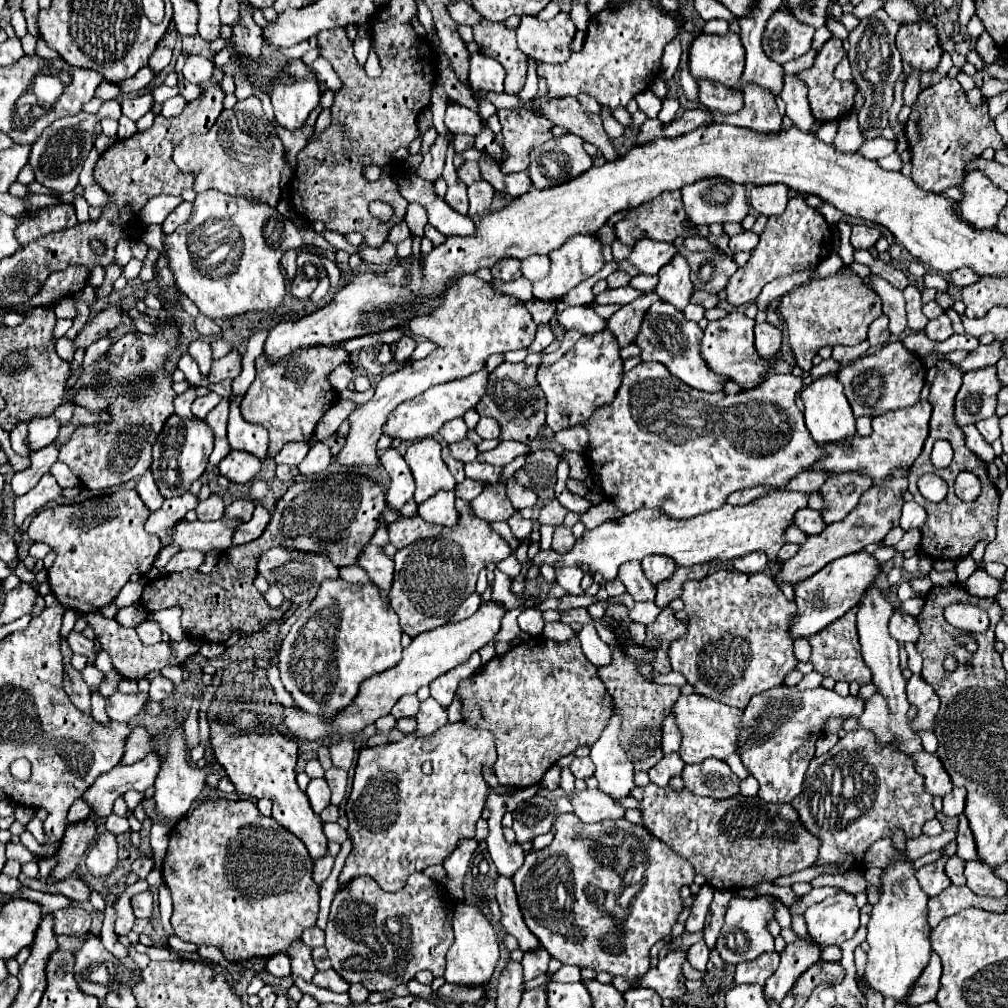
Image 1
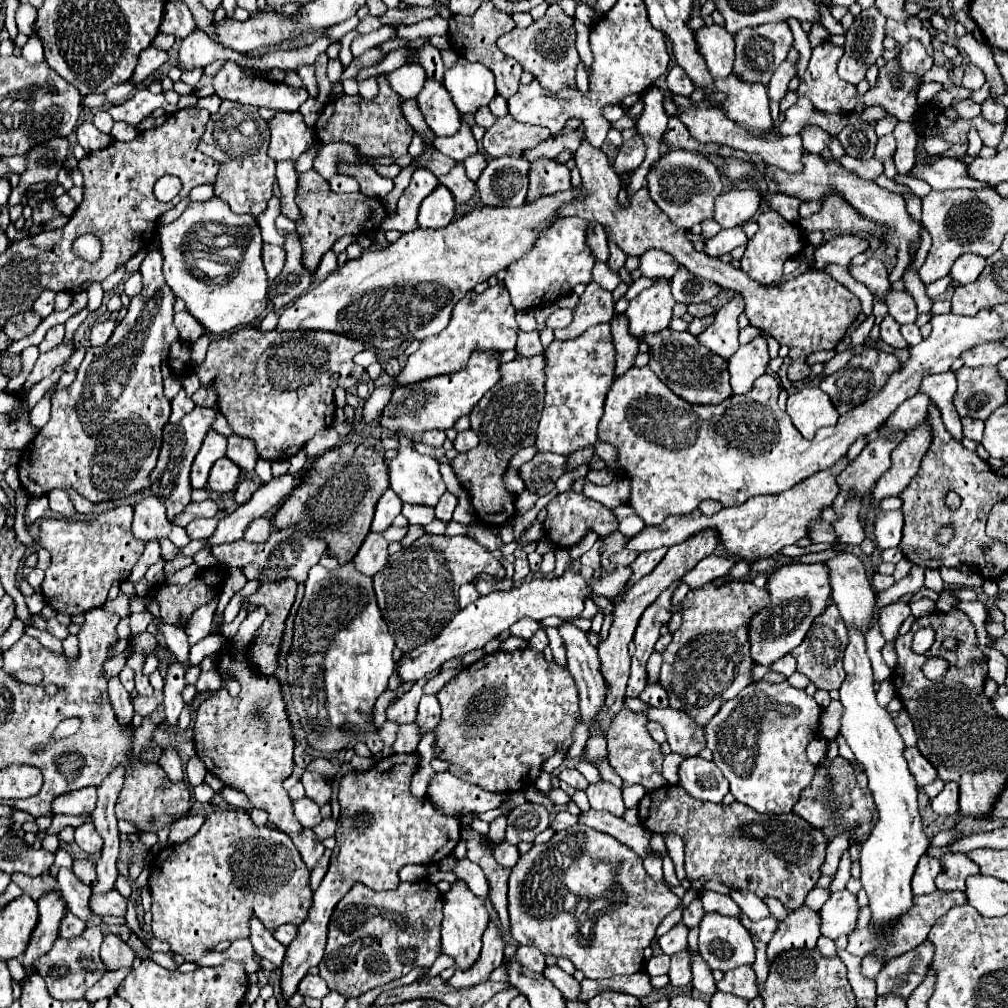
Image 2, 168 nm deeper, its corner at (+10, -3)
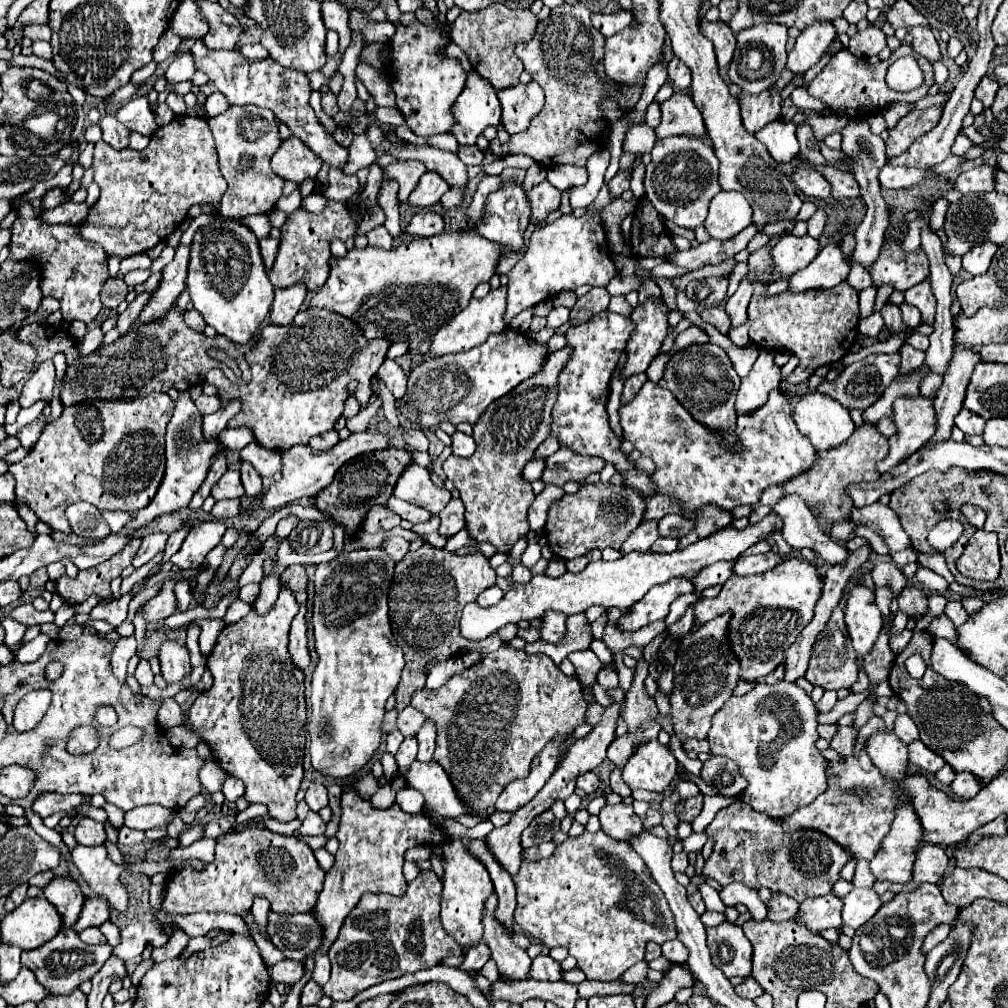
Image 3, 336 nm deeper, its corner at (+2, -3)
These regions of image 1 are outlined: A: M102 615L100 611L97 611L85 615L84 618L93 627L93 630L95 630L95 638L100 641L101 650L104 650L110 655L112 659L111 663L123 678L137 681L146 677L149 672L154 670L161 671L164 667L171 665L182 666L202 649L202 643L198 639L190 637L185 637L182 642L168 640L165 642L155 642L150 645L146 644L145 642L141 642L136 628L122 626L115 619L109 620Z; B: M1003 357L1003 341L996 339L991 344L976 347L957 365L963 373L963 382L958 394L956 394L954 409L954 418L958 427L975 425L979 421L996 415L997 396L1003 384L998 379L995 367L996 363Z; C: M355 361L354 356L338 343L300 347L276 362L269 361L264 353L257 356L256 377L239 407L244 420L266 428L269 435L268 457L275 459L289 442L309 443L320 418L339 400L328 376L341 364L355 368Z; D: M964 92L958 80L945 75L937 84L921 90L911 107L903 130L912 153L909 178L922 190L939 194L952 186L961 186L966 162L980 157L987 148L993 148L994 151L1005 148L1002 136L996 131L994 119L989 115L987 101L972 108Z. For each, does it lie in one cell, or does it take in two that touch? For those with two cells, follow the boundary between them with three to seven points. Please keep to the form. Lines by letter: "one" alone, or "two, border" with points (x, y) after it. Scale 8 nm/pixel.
A: one
B: two, border (994, 367), (987, 366), (970, 369), (963, 373)
C: one
D: one

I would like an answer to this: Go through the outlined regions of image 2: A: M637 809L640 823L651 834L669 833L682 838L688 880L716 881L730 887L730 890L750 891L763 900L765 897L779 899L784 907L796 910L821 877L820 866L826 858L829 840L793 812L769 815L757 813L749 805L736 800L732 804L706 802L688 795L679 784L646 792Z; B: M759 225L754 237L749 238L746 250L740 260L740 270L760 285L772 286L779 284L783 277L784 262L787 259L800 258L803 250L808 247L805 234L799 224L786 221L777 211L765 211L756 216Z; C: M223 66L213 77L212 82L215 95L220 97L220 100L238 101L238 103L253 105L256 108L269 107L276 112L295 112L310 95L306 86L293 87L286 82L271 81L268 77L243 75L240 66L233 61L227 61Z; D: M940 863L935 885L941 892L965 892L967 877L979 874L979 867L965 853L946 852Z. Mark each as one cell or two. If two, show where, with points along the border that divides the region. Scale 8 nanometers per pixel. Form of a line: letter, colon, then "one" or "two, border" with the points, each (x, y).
A: one
B: one
C: one
D: one

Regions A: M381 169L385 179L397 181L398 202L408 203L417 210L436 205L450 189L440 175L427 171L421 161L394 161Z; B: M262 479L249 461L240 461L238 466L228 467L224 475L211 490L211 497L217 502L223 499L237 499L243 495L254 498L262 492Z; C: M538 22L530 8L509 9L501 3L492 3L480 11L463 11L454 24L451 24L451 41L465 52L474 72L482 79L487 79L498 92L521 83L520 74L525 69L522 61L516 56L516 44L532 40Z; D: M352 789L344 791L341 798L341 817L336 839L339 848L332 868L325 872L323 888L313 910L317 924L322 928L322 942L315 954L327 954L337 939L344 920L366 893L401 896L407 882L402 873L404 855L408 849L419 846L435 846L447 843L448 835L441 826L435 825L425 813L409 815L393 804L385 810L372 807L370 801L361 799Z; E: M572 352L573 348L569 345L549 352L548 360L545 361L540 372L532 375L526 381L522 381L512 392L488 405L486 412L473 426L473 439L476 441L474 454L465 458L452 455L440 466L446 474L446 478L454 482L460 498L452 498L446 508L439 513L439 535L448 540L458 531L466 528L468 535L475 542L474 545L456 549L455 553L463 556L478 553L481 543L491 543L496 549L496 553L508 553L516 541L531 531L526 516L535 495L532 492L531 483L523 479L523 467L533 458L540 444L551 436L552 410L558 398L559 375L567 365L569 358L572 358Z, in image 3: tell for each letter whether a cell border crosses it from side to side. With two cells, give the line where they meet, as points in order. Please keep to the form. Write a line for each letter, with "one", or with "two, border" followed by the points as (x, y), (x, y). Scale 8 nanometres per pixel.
A: two, border (427, 171), (420, 177), (415, 187), (409, 193), (407, 202)
B: two, border (238, 466), (240, 483), (245, 494)
C: one
D: one
E: two, border (459, 498), (464, 507), (465, 527)

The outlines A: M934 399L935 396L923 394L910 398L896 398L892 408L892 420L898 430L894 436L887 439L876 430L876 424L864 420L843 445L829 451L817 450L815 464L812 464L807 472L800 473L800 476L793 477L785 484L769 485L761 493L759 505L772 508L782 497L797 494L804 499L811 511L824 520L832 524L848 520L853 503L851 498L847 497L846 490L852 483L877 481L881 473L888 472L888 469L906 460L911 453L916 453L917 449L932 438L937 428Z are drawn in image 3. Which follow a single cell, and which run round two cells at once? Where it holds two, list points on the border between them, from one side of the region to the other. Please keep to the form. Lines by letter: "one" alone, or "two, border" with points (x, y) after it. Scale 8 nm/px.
A: two, border (889, 438), (887, 453), (876, 464), (876, 467), (881, 472)

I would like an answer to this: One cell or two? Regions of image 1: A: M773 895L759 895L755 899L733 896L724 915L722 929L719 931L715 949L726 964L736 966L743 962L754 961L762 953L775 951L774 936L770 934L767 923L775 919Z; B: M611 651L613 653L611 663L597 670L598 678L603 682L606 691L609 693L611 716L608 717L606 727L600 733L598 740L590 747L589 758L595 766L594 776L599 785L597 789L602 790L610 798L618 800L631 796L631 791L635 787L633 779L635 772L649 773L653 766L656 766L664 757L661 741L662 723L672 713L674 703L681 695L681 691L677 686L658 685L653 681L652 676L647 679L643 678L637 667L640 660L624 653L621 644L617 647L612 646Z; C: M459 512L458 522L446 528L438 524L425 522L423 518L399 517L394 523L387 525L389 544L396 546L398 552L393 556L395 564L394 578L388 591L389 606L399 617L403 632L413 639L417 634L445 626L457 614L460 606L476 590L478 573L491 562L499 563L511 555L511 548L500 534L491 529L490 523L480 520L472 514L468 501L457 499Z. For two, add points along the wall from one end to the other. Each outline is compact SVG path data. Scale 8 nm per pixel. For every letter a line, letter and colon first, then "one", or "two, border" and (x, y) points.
A: one
B: two, border (611, 702), (622, 718), (618, 732), (619, 743), (635, 771)
C: two, border (445, 527), (436, 536), (423, 537), (398, 549)

